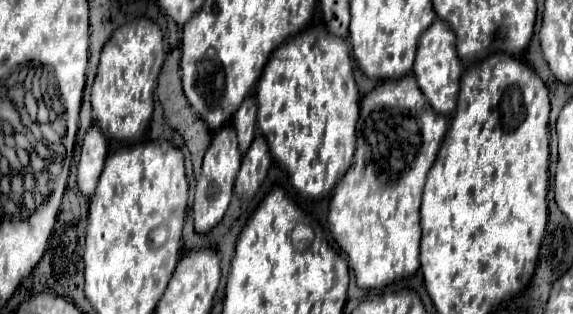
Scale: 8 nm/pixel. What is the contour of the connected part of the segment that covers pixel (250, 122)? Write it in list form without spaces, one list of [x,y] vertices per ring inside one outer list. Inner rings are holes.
[[[248,94],[244,98],[238,112],[234,114],[234,128],[238,132],[240,150],[246,152],[250,142],[254,140],[254,134],[256,134],[256,100],[252,94]]]

